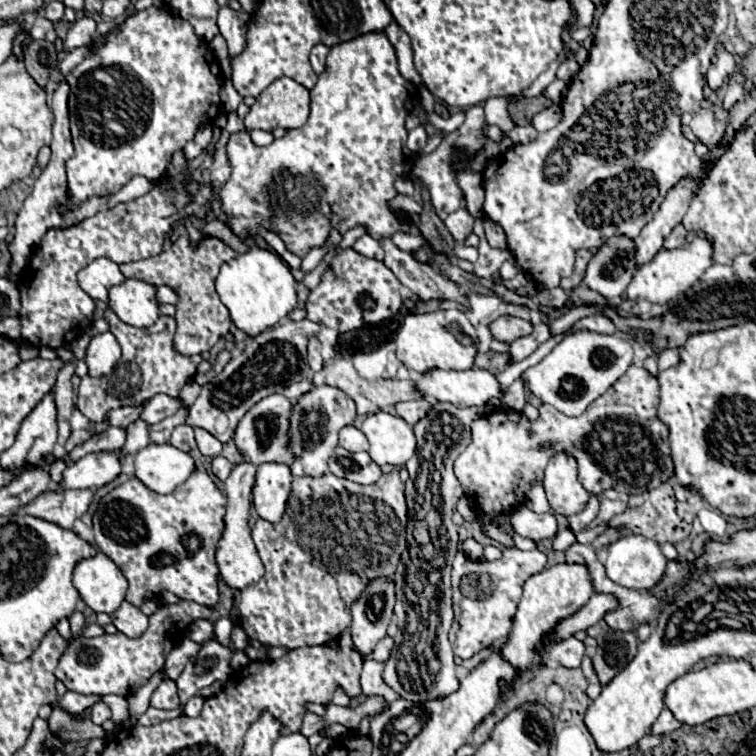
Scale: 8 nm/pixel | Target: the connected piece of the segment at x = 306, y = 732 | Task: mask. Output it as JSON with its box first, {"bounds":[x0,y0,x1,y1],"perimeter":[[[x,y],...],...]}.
{"bounds":[301,712,319,736],"perimeter":[[[307,712],[305,714],[305,720],[303,720],[303,728],[301,728],[301,734],[303,736],[311,736],[311,734],[315,734],[317,730],[319,730],[319,718],[315,716],[315,714],[311,714],[311,712]]]}

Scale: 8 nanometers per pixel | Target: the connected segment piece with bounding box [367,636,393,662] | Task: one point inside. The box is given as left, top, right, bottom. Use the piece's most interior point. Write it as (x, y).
(383, 649)

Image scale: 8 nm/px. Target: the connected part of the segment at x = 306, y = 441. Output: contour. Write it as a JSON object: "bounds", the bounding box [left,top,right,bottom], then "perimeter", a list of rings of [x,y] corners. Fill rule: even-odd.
{"bounds":[291,386,355,476],"perimeter":[[[317,386],[303,394],[291,414],[291,444],[295,462],[291,464],[293,476],[323,476],[327,474],[327,460],[337,446],[337,434],[343,426],[355,422],[355,404],[345,392],[333,386]]]}

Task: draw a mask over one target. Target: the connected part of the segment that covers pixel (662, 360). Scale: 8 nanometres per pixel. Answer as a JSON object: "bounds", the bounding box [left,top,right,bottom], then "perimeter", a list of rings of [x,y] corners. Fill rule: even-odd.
{"bounds":[657,350,681,370],"perimeter":[[[663,350],[663,352],[657,356],[659,370],[673,368],[673,366],[677,366],[679,362],[681,362],[681,360],[679,360],[679,352],[677,352],[677,350]]]}

